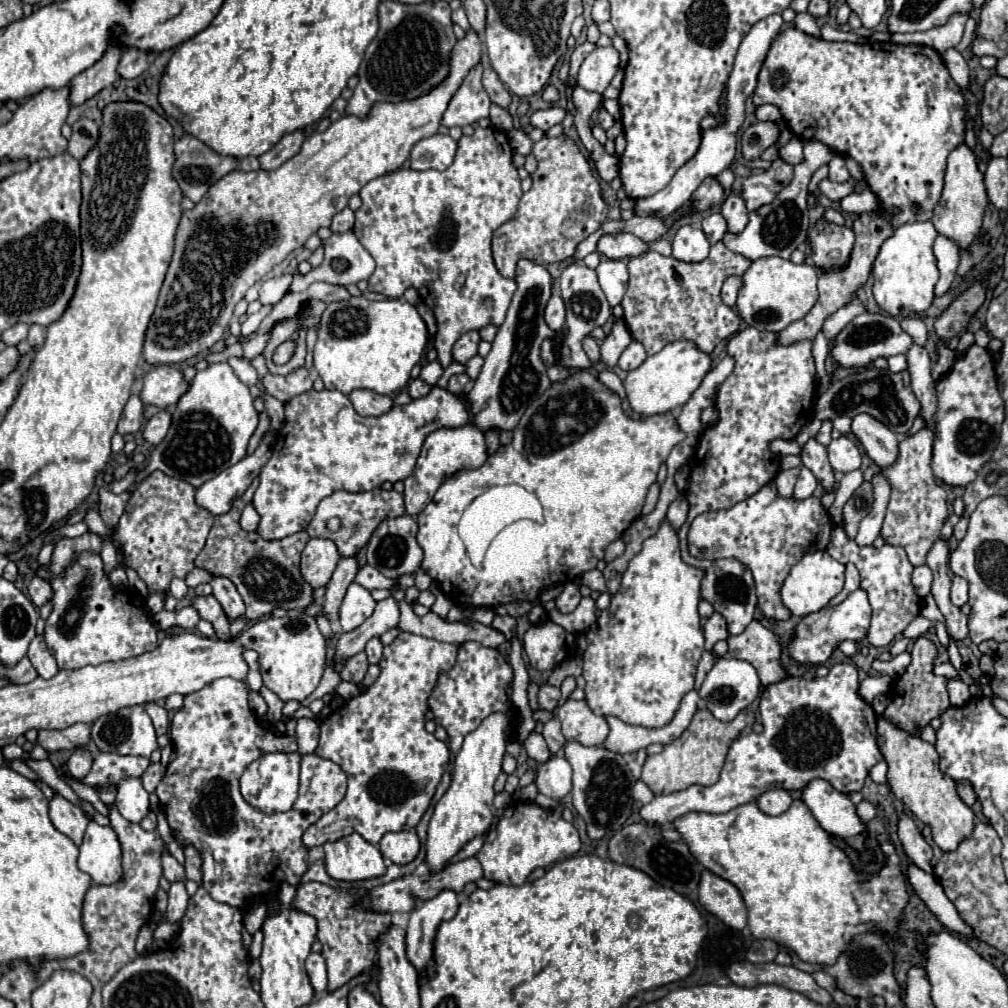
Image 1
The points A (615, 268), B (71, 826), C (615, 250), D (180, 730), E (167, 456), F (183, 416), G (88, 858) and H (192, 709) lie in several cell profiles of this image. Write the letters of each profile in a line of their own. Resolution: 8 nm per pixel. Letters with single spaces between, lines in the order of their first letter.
A
B
C
D H
E F
G

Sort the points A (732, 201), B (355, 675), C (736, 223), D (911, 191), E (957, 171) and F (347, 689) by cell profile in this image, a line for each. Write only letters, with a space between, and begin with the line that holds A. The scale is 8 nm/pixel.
A C
B
D
E
F

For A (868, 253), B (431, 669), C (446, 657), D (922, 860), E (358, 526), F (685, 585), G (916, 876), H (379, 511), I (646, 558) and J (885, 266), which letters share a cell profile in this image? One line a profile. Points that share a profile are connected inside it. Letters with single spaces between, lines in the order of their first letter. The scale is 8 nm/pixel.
A
B C
D
E H
F I
G
J

